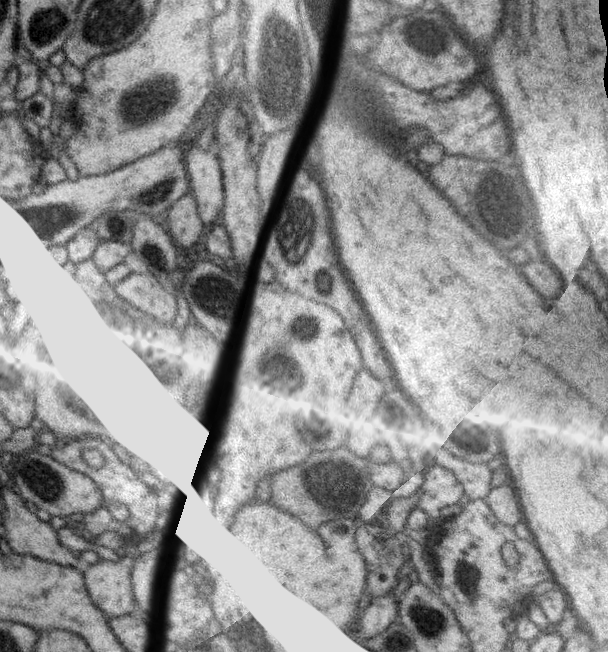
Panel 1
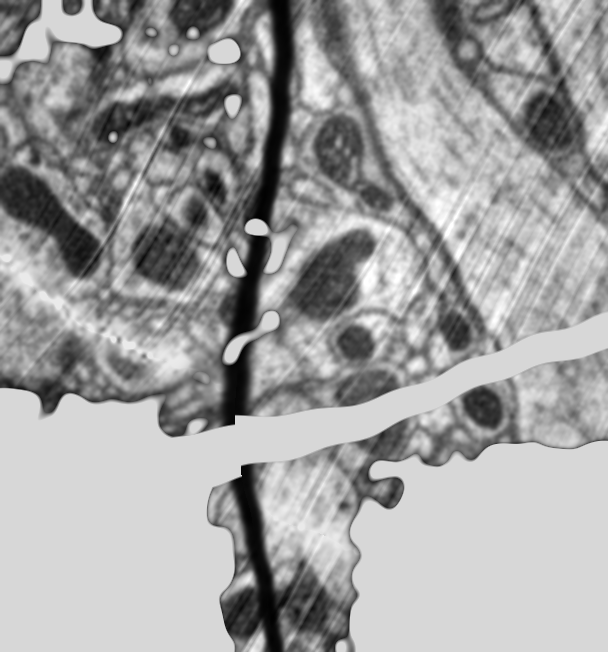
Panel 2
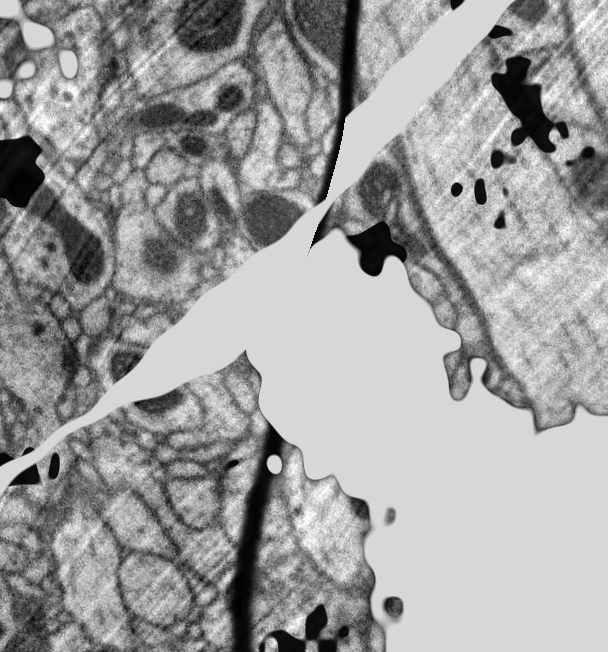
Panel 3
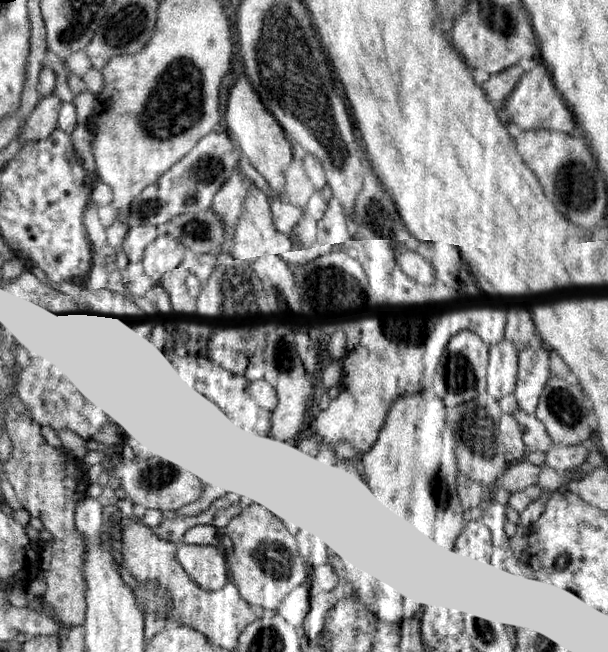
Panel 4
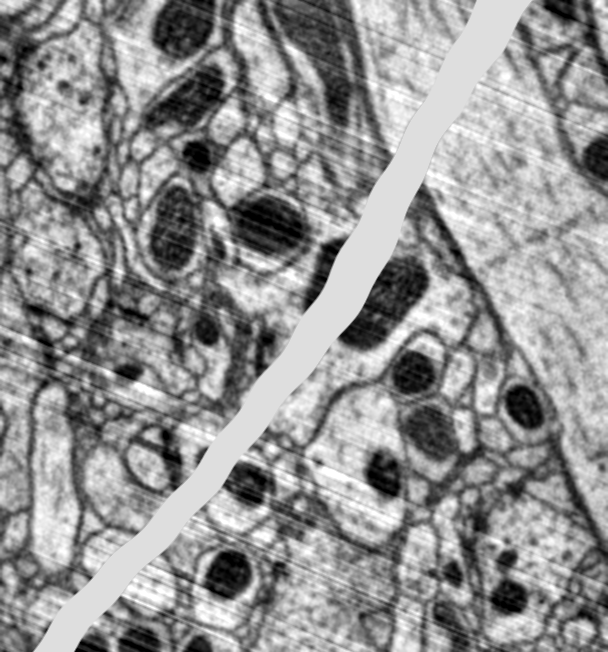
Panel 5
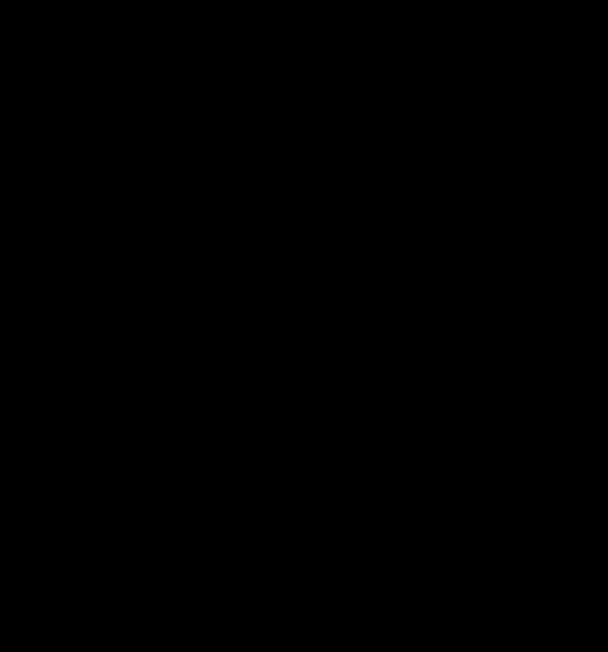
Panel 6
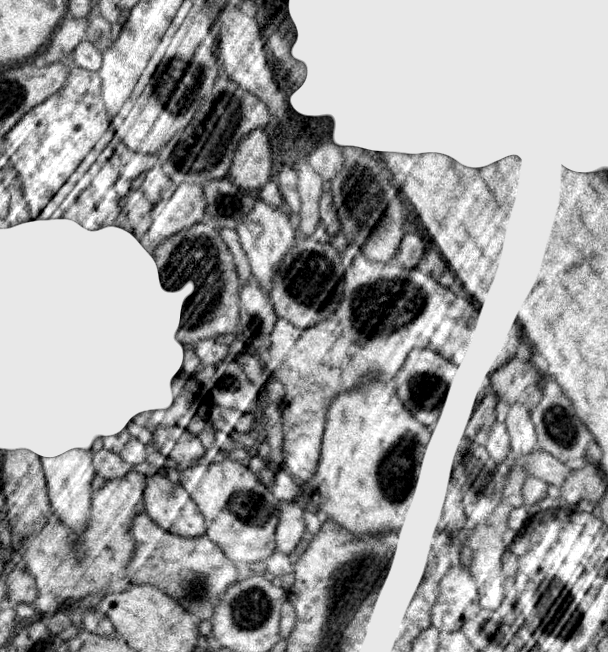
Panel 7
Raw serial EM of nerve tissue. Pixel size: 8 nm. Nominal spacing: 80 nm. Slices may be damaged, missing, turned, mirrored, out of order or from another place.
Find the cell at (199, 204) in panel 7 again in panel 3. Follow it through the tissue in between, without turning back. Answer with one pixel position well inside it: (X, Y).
(167, 167)

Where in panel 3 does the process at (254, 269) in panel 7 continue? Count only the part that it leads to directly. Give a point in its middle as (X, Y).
(259, 169)

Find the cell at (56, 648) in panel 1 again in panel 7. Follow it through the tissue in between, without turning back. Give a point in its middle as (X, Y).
(148, 620)

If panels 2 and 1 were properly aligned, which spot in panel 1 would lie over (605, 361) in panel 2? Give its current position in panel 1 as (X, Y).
(578, 386)

